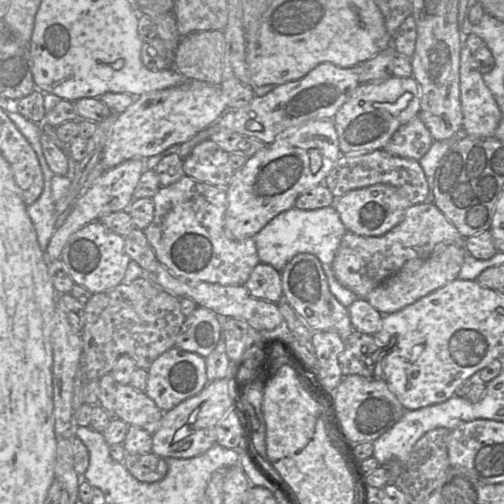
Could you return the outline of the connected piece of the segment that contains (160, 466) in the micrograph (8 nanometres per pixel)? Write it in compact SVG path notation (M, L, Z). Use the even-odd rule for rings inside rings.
M152 451L146 454L126 453L123 464L137 480L147 483L162 480L168 471L165 459Z

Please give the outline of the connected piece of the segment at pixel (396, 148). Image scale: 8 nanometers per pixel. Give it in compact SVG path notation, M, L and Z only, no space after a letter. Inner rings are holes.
M416 116L395 132L383 150L395 156L419 160L430 149L433 141L429 129L420 116Z

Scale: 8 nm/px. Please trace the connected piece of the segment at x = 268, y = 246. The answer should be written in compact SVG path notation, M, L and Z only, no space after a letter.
M293 206L270 220L254 236L254 240L260 262L273 266L279 272L299 253L315 255L322 264L330 292L343 306L348 308L359 297L338 282L332 269L332 262L346 231L334 206L313 210L303 210Z

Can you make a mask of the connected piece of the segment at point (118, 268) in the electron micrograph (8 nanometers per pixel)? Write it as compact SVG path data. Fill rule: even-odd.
M99 220L90 222L66 242L60 259L75 284L85 287L92 294L105 292L122 283L131 258L124 250L125 239L106 228Z

